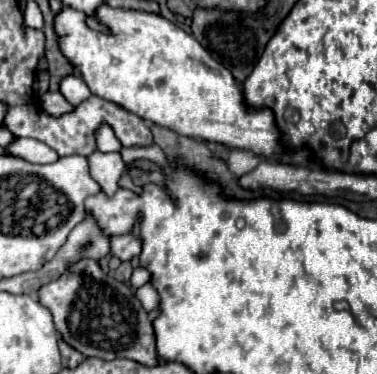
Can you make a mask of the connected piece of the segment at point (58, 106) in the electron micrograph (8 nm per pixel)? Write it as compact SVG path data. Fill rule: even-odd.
M46 92L44 96L40 96L40 106L48 116L54 116L54 118L74 110L74 106L60 92Z

